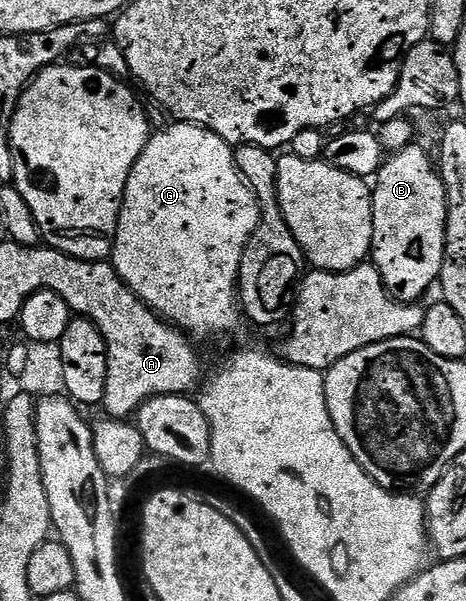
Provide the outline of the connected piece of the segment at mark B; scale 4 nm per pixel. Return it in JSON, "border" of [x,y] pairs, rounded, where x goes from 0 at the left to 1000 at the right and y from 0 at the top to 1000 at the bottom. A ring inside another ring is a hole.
{"border":[[[888,236],[863,253],[837,258],[805,295],[800,316],[800,418],[796,436],[813,449],[822,476],[845,499],[893,506],[921,478],[936,474],[951,449],[955,378],[959,376],[959,316],[927,258]]]}

